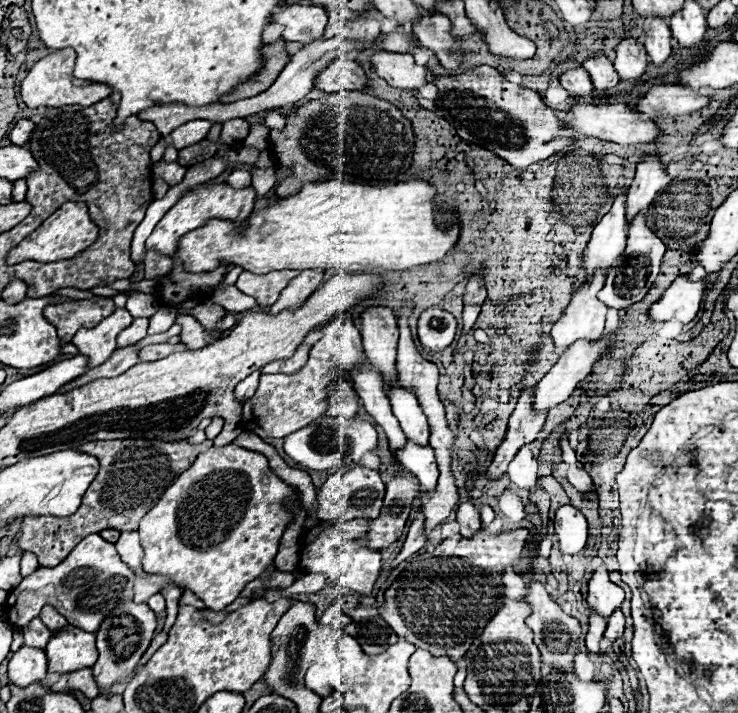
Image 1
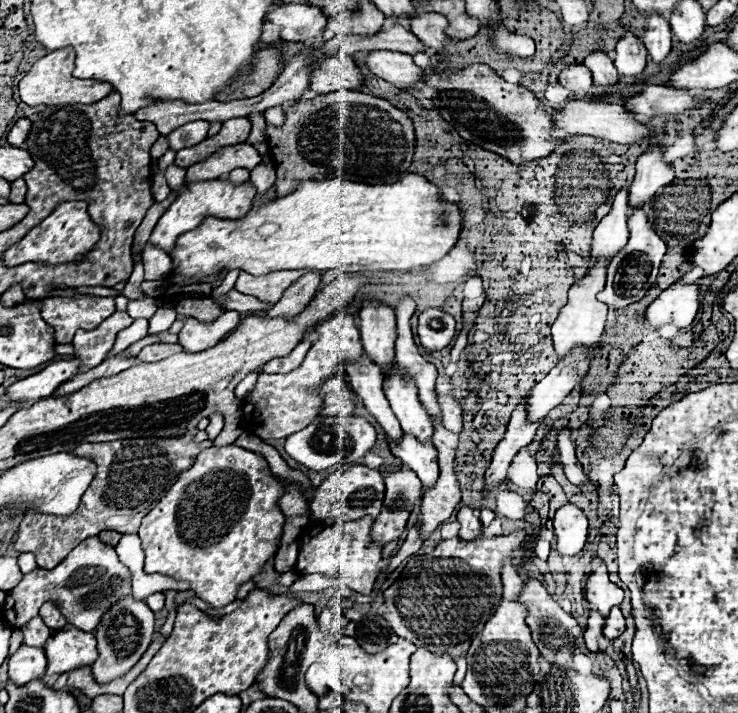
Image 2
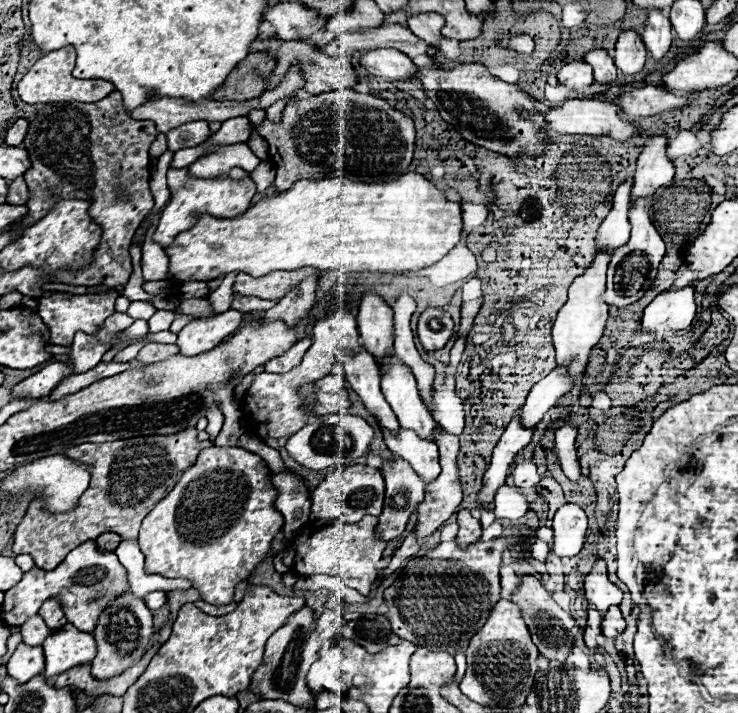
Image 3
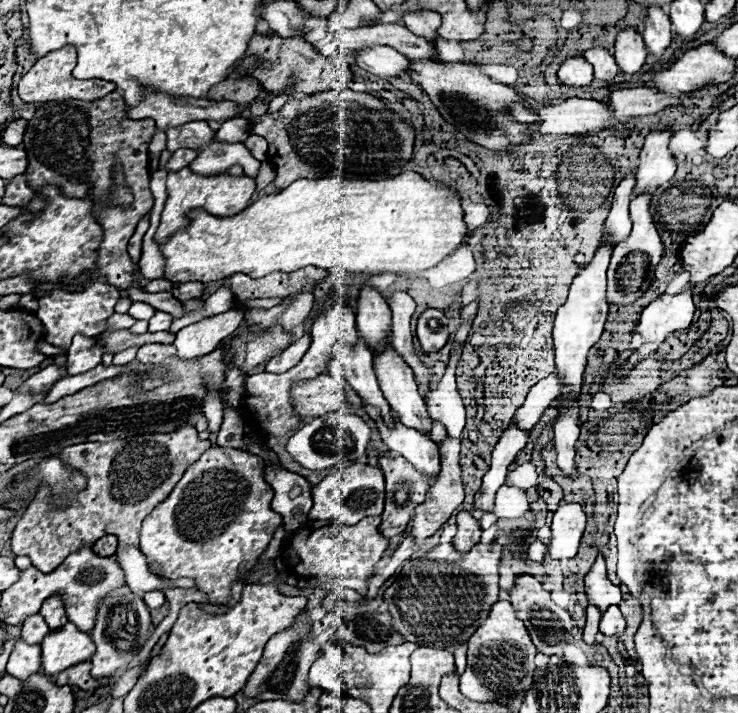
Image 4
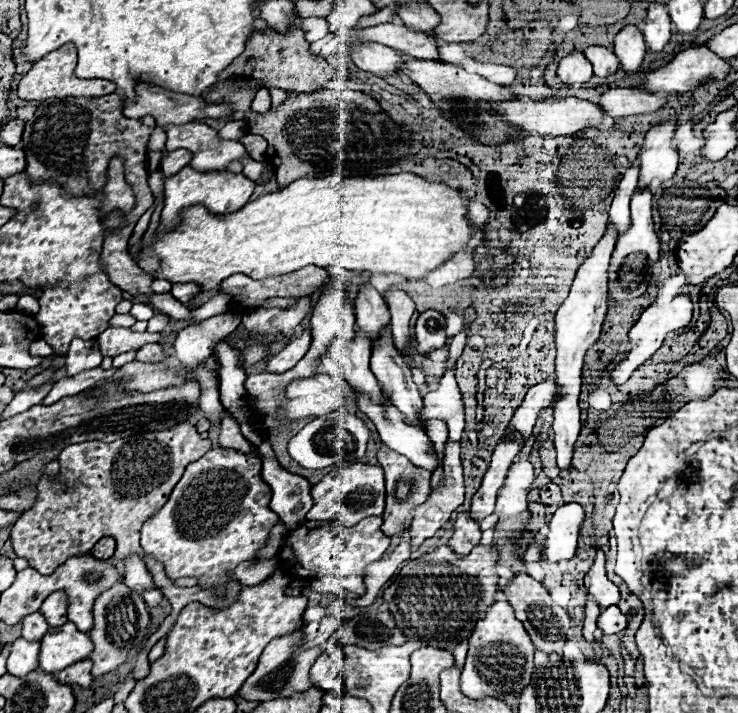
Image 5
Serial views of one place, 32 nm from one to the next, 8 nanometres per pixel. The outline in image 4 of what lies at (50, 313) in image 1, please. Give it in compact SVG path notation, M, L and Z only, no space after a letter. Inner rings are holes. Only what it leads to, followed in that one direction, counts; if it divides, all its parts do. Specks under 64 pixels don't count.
M98 278L96 282L84 284L82 292L68 292L68 290L48 290L44 298L40 298L38 318L46 328L46 342L68 350L74 334L96 336L106 330L106 320L114 314L114 304L120 298L120 290L106 284L106 278Z

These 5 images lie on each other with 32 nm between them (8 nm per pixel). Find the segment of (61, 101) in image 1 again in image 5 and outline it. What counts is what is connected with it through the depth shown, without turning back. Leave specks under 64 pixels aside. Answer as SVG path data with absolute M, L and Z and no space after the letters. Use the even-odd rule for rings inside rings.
M64 44L62 48L40 58L30 68L30 72L24 74L24 78L18 84L18 96L26 102L32 102L32 100L42 102L48 98L66 98L66 96L100 98L100 96L106 96L116 90L116 84L110 80L80 80L80 78L76 78L74 68L76 68L76 48L74 48L74 44Z

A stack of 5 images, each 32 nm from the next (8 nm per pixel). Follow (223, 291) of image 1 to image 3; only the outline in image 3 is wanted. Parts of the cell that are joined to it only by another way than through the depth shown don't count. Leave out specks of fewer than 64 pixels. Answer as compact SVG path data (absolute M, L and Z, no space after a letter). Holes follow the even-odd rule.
M233 293L231 309L238 310L242 313L247 313L252 310L268 310L278 303L279 300L262 300L255 297L241 296Z

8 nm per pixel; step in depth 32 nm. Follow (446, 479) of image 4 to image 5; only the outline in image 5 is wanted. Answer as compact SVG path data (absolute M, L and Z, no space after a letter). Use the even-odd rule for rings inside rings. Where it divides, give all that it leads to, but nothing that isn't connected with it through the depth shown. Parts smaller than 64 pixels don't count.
M448 440L444 444L442 468L444 468L444 476L442 476L440 486L436 490L432 490L430 496L428 496L428 500L416 508L412 526L408 530L412 546L420 546L426 538L432 538L450 520L452 512L464 502L464 480L462 480L462 464L460 464L460 442L450 442Z

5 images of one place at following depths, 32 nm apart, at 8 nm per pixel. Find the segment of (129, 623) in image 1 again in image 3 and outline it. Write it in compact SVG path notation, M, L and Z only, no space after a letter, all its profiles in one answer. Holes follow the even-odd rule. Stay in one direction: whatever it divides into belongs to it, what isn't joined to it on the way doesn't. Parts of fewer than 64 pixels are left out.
M130 592L124 596L118 596L104 608L104 612L98 618L98 624L94 628L94 638L98 644L98 656L92 662L92 676L96 680L110 680L114 676L120 676L124 670L132 666L134 660L140 660L150 638L152 638L154 626L152 626L152 612L144 604L144 600L134 598Z

